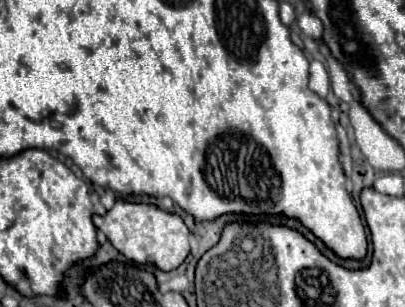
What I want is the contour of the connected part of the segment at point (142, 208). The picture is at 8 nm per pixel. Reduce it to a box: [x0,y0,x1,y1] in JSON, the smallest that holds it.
[94,200,189,270]

